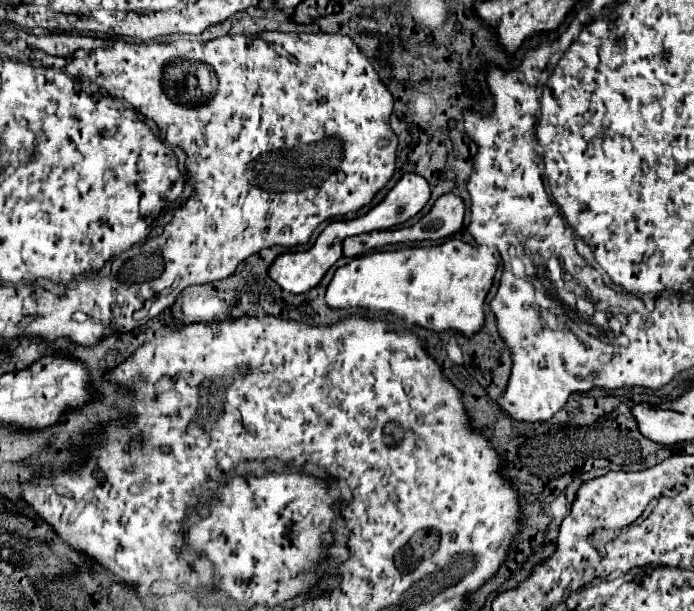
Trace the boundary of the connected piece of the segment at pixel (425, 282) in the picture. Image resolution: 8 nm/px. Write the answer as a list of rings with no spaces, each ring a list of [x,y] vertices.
[[[456,238],[440,246],[374,252],[354,258],[336,270],[326,290],[326,304],[332,310],[384,310],[432,332],[454,330],[472,338],[484,326],[484,302],[498,264],[500,254],[496,248],[470,246]]]

